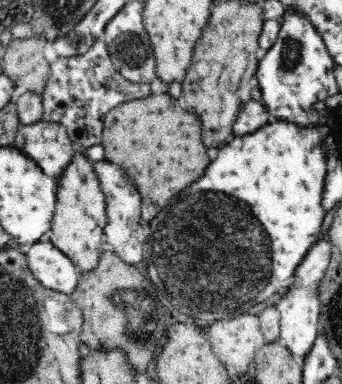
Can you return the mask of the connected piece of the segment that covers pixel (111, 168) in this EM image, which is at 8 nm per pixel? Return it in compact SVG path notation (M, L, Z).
M111 161L96 162L95 172L97 172L97 179L106 198L105 249L115 252L125 262L136 266L143 258L143 245L145 245L143 241L145 233L143 233L143 227L139 225L141 223L141 199L139 199L137 189L133 189L137 185L127 177L127 173L117 163L111 163Z

